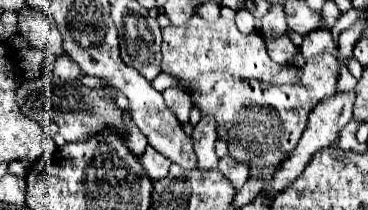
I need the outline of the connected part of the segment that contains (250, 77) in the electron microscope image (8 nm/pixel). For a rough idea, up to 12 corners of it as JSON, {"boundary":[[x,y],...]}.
{"boundary":[[195,16],[163,28],[163,72],[265,182],[339,60],[301,68]]}

